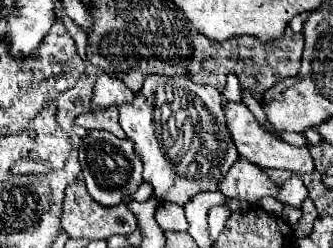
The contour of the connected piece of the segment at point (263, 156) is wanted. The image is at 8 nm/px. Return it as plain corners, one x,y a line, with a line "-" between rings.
225,102
223,104
223,112
225,112
225,120
227,120
227,128
231,132
231,138
237,146
237,152
241,158
249,160
251,164
257,164
261,168
285,168
285,170
291,170
295,174
307,174
307,172
313,172
315,168
315,162
309,154
307,148
297,148
297,146
291,146
275,136
271,136
269,132
265,132
259,122
255,120
255,116
247,110
247,106
243,102

